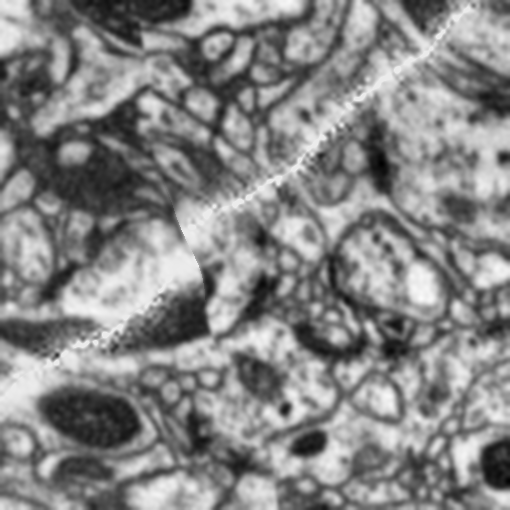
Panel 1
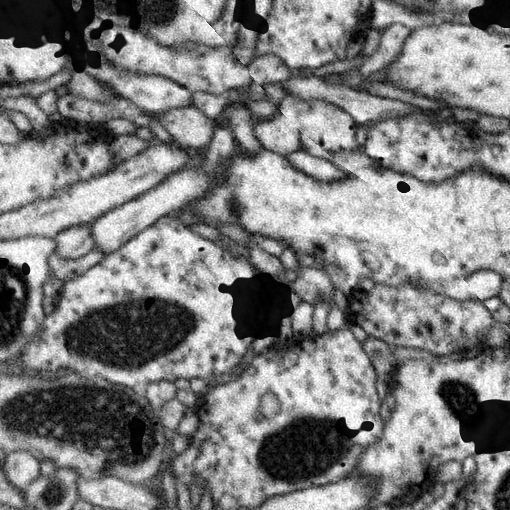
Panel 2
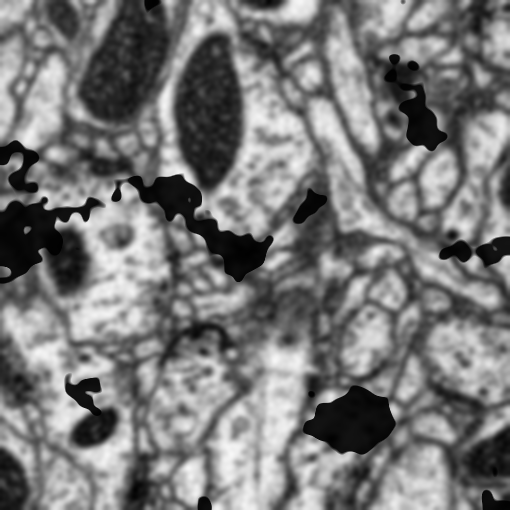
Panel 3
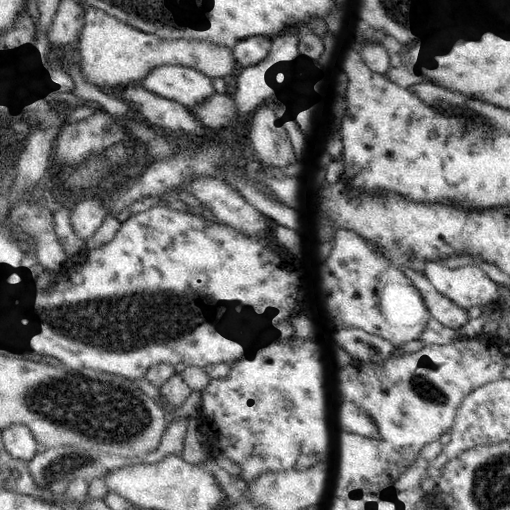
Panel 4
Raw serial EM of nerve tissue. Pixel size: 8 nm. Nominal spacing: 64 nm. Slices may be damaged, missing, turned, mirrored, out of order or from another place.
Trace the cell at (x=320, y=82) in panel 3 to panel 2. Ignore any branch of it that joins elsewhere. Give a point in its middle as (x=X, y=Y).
(x=76, y=243)

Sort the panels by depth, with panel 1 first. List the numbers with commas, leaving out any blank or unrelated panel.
1, 4, 3, 2

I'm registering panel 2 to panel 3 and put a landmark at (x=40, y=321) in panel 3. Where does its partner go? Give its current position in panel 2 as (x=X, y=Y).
(x=360, y=470)

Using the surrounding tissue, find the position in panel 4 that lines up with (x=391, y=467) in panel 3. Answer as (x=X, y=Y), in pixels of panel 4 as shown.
(x=427, y=91)

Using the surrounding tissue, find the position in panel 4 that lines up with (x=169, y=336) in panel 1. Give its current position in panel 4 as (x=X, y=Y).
(x=174, y=327)

